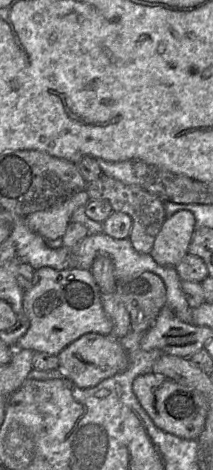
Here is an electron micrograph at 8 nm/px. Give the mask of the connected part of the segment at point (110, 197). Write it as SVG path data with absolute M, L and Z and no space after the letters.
M103 171L97 180L87 183L85 190L91 200L107 200L114 212L128 214L132 219L131 232L128 237L132 246L139 253L148 254L151 252L155 238L166 219L163 201L140 185L125 184L104 174Z

